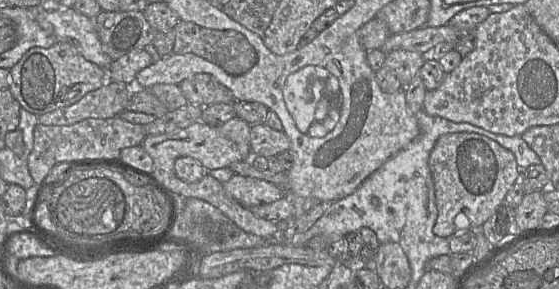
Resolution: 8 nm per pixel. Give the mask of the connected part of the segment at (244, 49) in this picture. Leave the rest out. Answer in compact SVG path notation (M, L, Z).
M179 20L175 28L174 54L192 53L219 66L228 75L239 77L255 62L255 51L248 41L234 30L214 30Z

